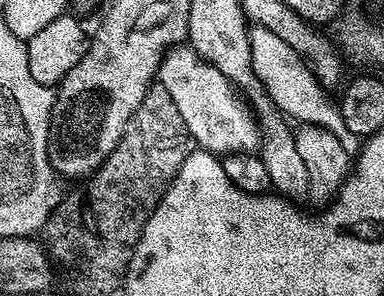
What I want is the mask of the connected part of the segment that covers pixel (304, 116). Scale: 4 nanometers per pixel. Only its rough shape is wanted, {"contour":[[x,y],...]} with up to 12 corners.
{"contour":[[271,28],[251,33],[252,69],[289,121],[326,129],[349,158],[361,137],[308,61]]}

